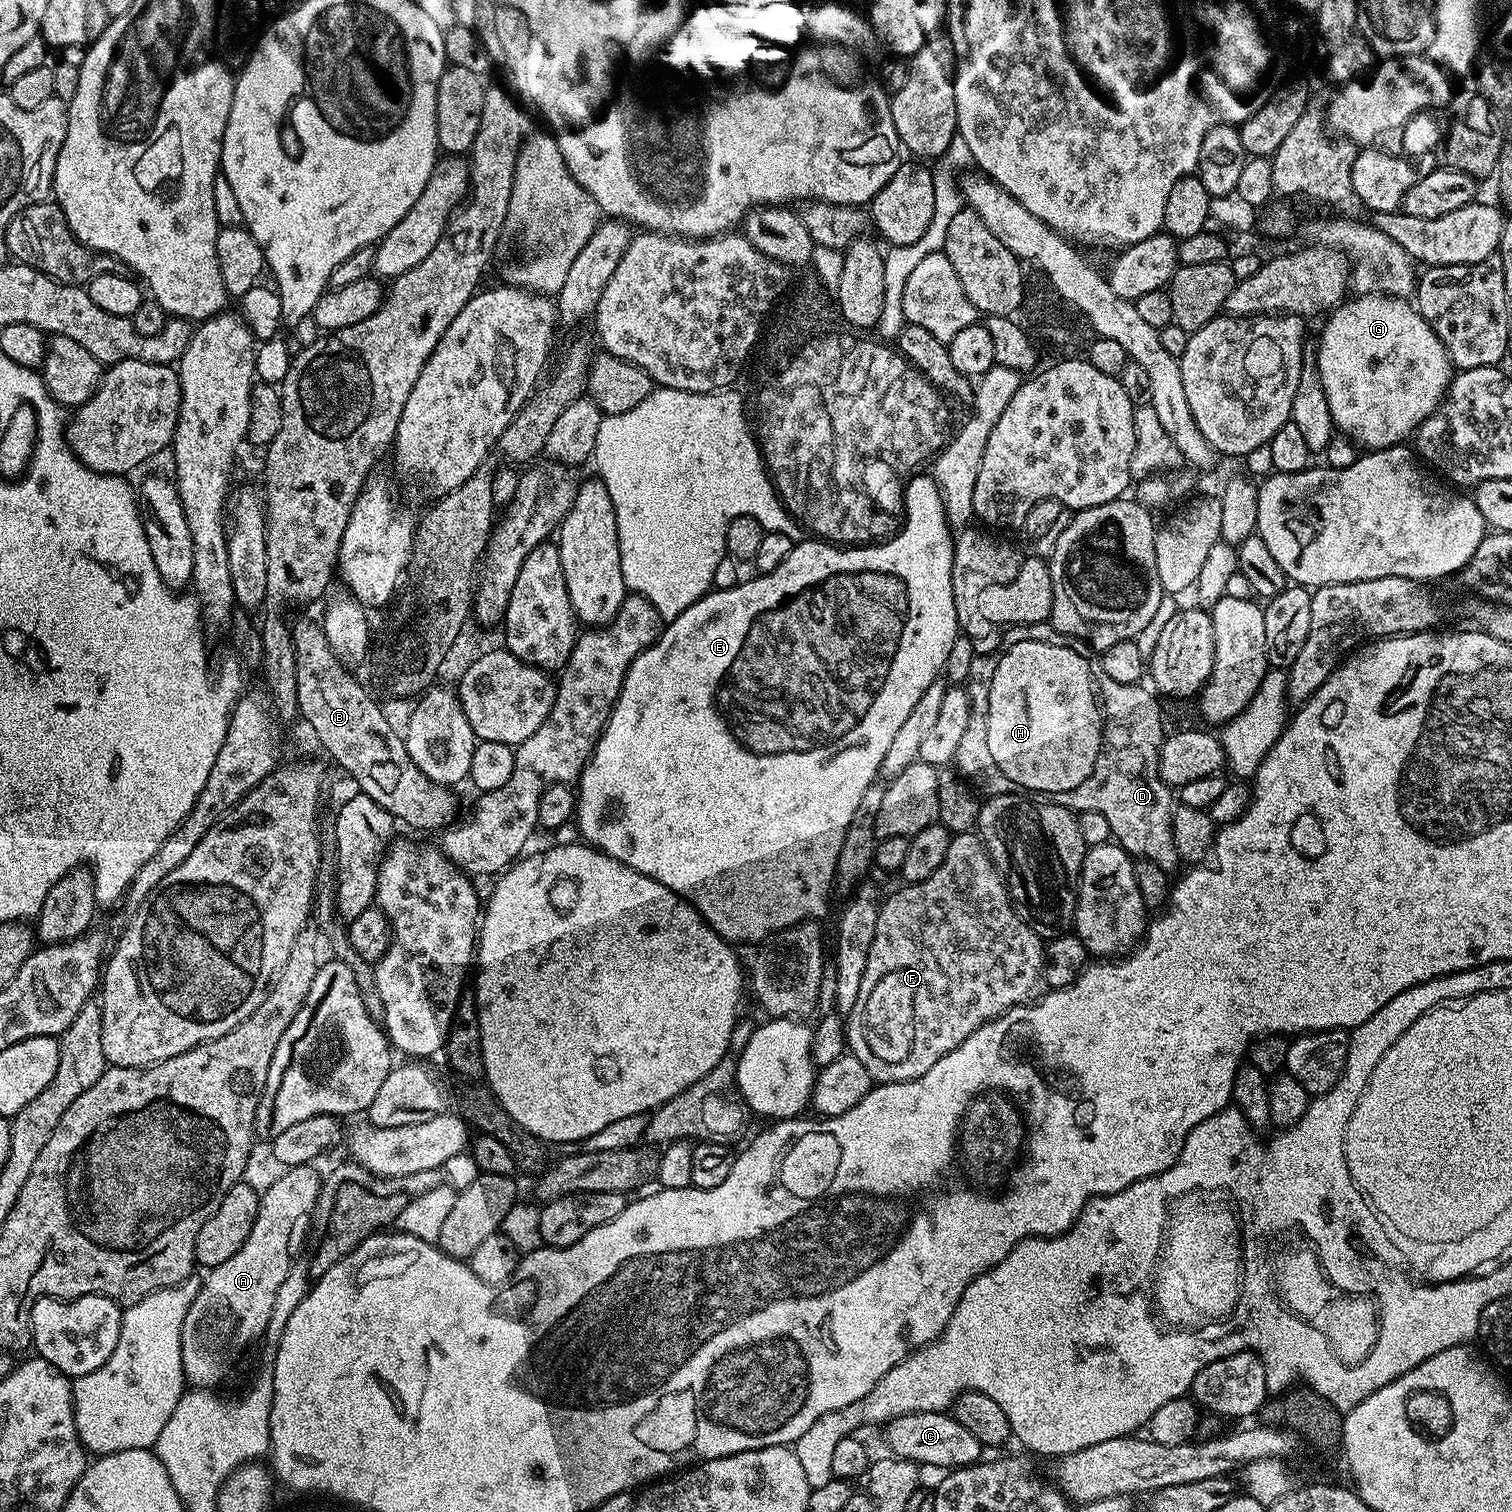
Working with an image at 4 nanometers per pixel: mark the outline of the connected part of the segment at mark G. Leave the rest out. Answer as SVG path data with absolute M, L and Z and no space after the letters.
M1396 296L1352 299L1345 299L1331 309L1329 320L1320 332L1320 349L1316 352L1314 367L1320 373L1333 425L1361 449L1392 448L1395 444L1404 444L1407 436L1409 439L1420 424L1440 407L1448 385L1452 383L1454 365L1438 334L1434 334L1409 301L1407 304Z

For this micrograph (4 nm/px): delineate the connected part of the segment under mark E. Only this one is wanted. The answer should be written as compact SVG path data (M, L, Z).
M924 474L913 475L909 480L906 489L906 519L902 527L891 538L877 543L875 546L837 546L827 543L819 538L807 538L801 542L793 543L790 554L786 554L786 562L778 566L778 570L753 575L753 580L746 579L739 582L732 589L722 589L720 591L709 591L708 595L701 600L693 600L690 607L682 610L678 618L667 621L666 627L661 631L660 637L654 644L651 644L642 654L638 656L628 668L628 674L624 679L624 684L620 688L620 697L616 700L615 707L612 708L611 715L608 716L608 723L604 726L604 733L596 743L596 751L593 752L591 760L587 767L581 773L578 782L578 799L576 801L576 814L574 820L579 825L583 839L593 848L599 848L610 858L638 870L638 874L646 874L662 886L674 890L683 900L689 900L693 906L700 911L702 918L712 927L723 940L731 942L733 945L752 944L763 942L776 935L784 928L792 928L796 924L802 924L806 920L816 920L828 908L828 895L833 894L834 885L837 883L836 867L838 866L838 856L842 851L843 839L846 838L847 827L853 821L854 810L858 807L858 802L865 797L866 790L877 783L880 774L880 763L882 758L886 758L886 750L890 746L890 741L894 738L895 732L902 727L902 722L906 722L910 710L922 698L926 686L934 682L941 675L940 671L944 668L944 663L948 660L948 655L952 652L952 647L956 644L956 636L960 632L960 624L956 621L956 611L954 610L954 590L952 589L952 545L954 543L953 533L950 531L948 518L944 514L944 499L940 497L940 488L931 475Z

